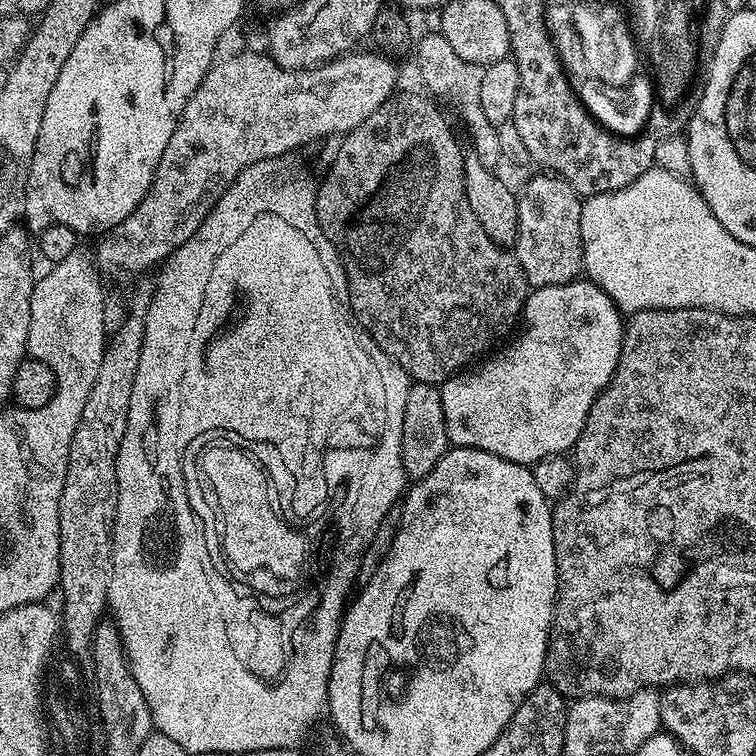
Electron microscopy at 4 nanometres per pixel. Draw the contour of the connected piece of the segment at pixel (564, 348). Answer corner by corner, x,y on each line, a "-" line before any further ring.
577,278
556,286
532,288
524,303
522,327
519,329
519,332
521,331
520,337
513,344
505,343
503,345
505,348
497,356
489,355
487,359
480,362
485,362
485,364
477,363
467,370
461,370
439,385
440,397
442,398
442,414
446,414
446,434
448,435
449,445
457,448
477,448
483,452
494,454
498,458
506,458
510,462
525,466
537,464
538,461
547,456
571,453
582,434
582,426
586,426
586,418
590,414
590,406
594,406
598,394
608,385
614,370
618,366
618,358
622,354
622,338
624,337
625,323
625,317
620,309
616,307
616,303
597,284
592,283
587,278

